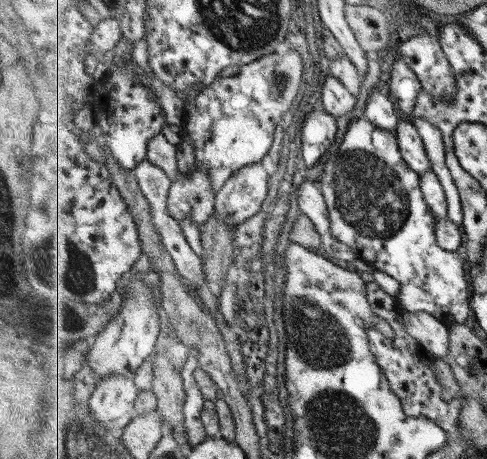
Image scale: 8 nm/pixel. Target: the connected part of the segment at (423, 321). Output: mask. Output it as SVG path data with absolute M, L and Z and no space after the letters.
M404 310L404 322L411 337L417 338L425 352L435 357L446 357L450 350L450 327L441 319L425 311Z

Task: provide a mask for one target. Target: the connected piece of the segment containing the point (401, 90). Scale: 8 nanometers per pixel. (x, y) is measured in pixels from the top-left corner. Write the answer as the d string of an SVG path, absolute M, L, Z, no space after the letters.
M401 58L393 63L389 95L396 101L397 108L409 118L414 106L417 106L419 93L422 91L419 77L408 68Z

